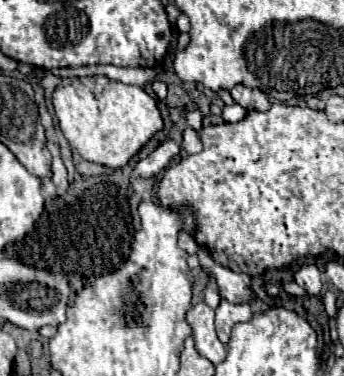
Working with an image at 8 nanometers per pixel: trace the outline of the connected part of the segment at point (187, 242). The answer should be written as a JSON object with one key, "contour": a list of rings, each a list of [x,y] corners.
{"contour":[[[181,232],[181,234],[179,234],[179,242],[177,242],[177,244],[179,244],[179,248],[185,250],[187,254],[195,254],[195,252],[199,250],[193,234],[187,234],[187,232]]]}

